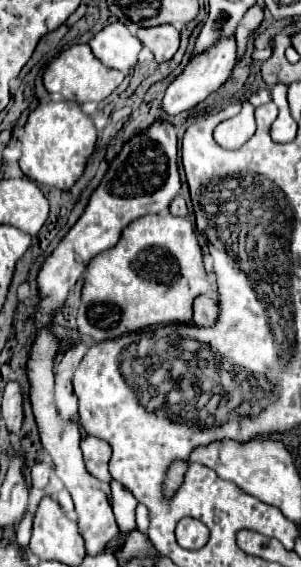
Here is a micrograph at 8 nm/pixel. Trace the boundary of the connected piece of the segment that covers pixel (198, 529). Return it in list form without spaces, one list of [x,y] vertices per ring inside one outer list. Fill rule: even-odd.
[[[193,517],[182,518],[175,530],[177,543],[185,549],[200,549],[209,541],[209,529]]]

